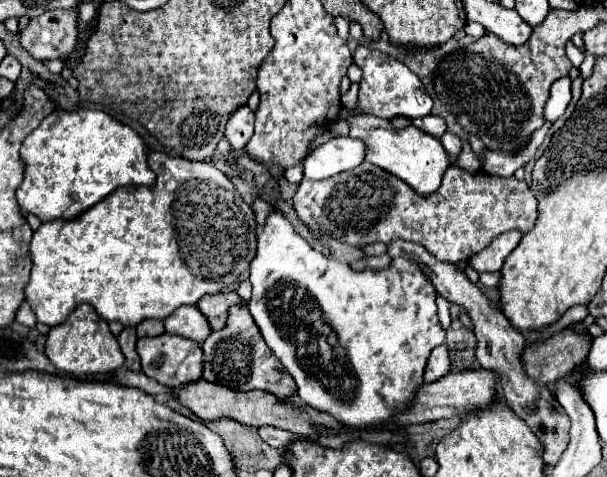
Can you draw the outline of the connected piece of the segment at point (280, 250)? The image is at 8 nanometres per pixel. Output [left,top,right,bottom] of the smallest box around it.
[248,210,446,434]

